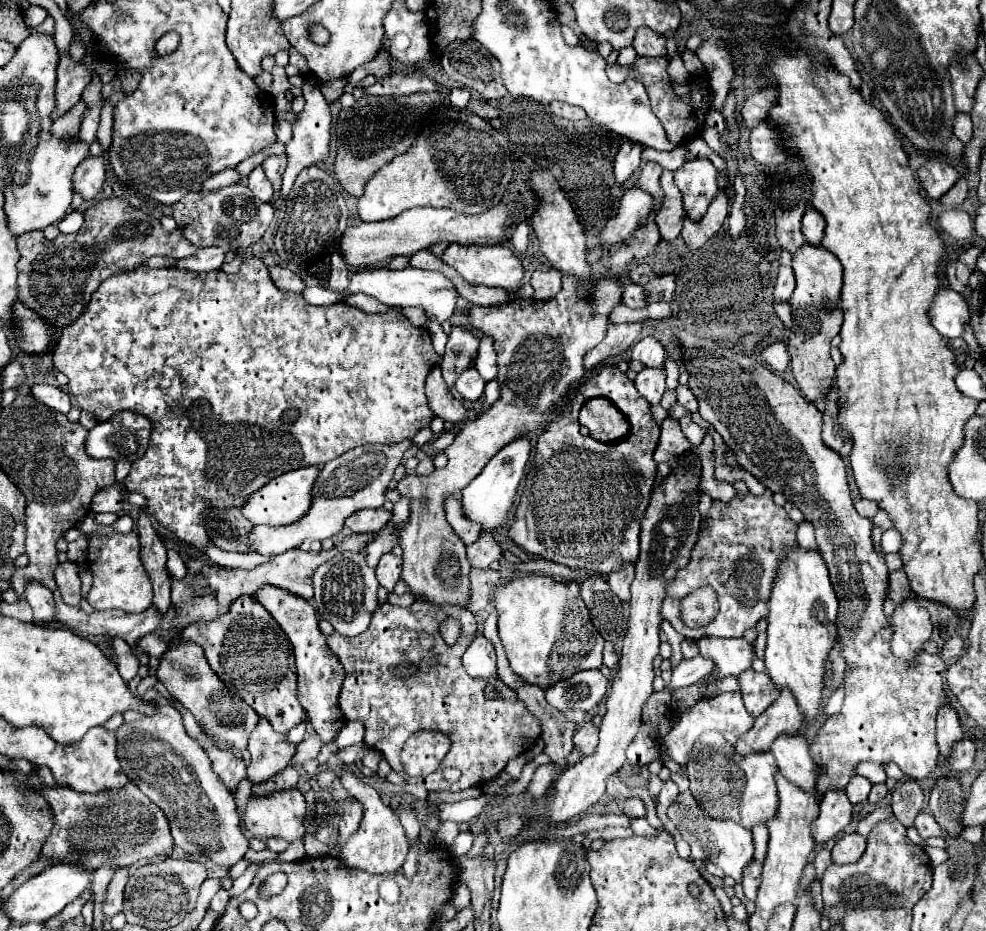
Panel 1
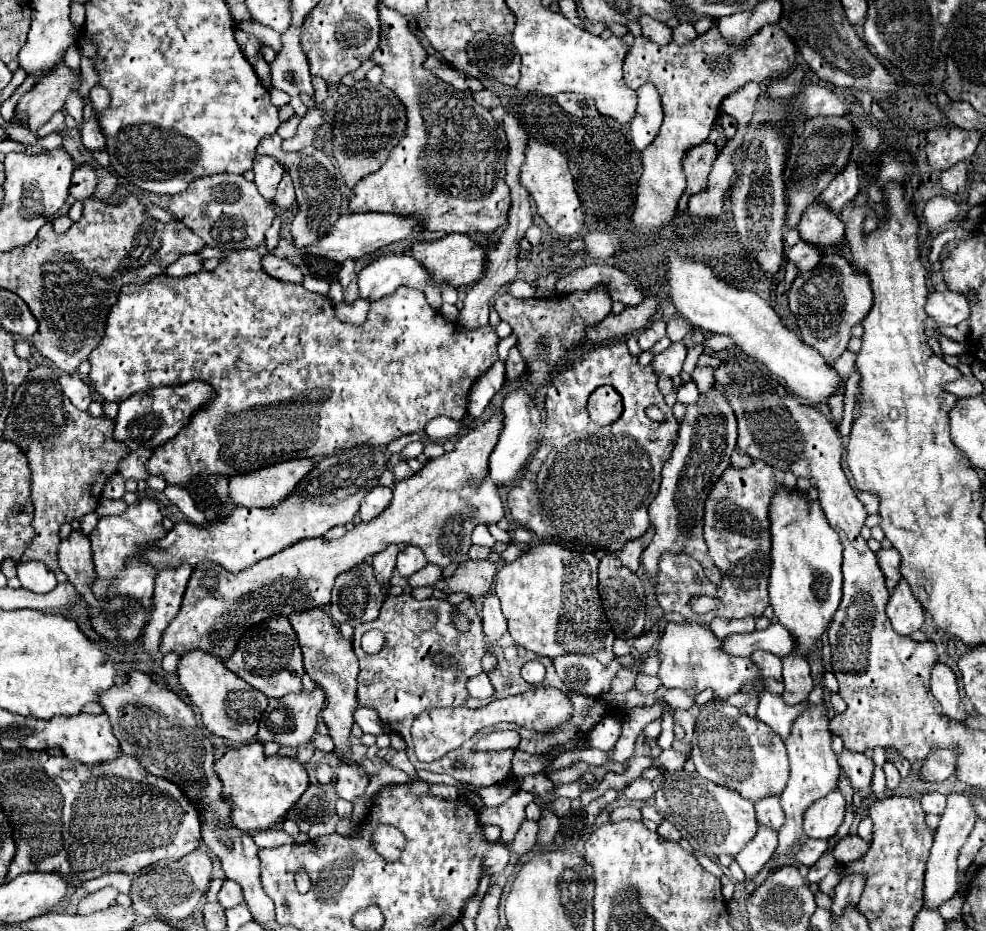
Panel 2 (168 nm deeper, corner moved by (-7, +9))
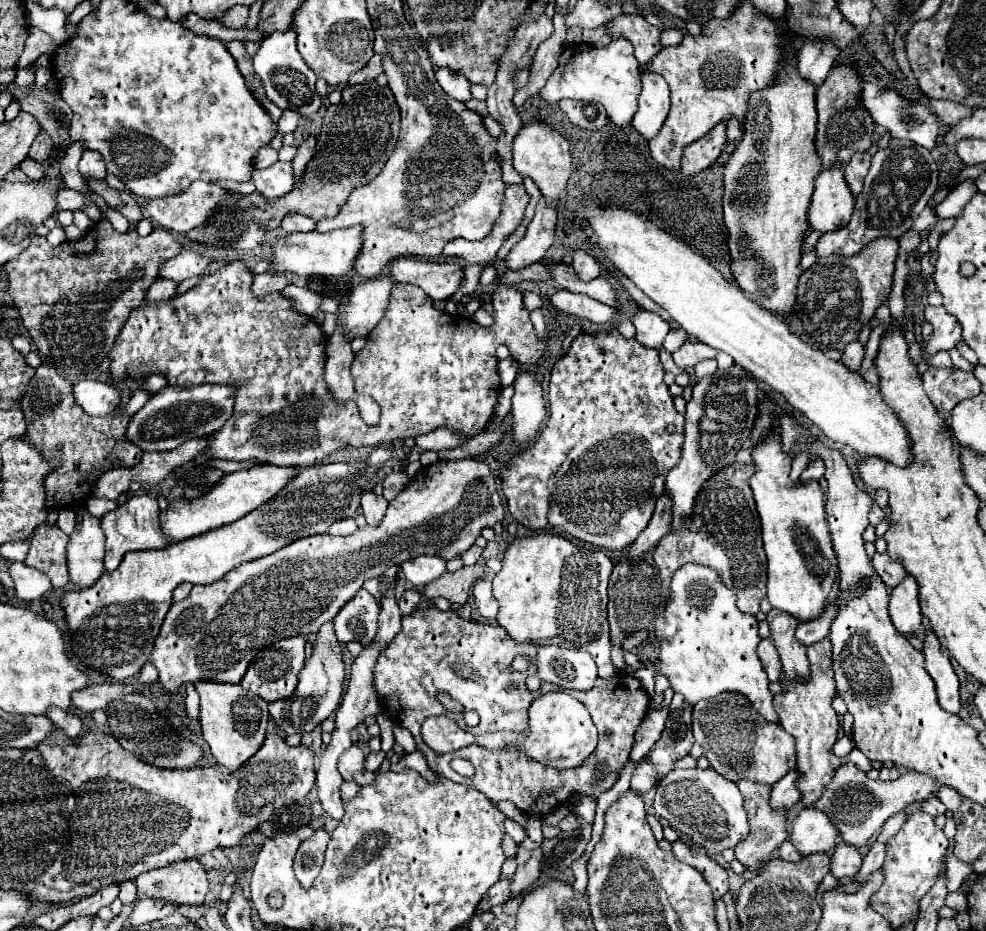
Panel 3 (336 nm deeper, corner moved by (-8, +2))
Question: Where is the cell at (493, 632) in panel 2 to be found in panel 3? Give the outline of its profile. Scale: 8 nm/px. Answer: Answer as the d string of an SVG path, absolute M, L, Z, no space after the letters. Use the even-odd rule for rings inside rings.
M478 579L474 583L472 597L474 597L474 603L484 619L490 619L490 621L496 619L498 601L492 597L492 581L490 579Z

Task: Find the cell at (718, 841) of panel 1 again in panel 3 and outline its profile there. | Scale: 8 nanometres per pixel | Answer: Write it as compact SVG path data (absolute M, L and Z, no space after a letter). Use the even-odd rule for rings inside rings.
M674 769L656 789L654 809L678 833L688 835L696 845L710 853L722 853L728 847L736 847L748 835L748 819L742 807L742 795L736 783L724 779L720 773L708 769Z

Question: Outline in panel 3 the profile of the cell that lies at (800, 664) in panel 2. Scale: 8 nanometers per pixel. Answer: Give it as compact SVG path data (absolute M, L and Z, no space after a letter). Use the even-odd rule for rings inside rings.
M770 609L766 615L766 621L772 631L774 645L778 649L784 673L790 679L804 679L810 675L810 663L806 657L806 647L796 641L794 631L798 627L798 619L792 619L788 613L780 613L776 609Z

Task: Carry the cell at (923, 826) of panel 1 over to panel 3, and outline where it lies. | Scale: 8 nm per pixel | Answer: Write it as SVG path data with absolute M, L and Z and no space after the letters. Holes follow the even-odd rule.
M930 797L930 799L922 801L922 809L924 809L926 813L930 813L932 817L934 817L934 815L942 815L942 813L946 813L946 807L942 805L942 801L940 801L938 797Z

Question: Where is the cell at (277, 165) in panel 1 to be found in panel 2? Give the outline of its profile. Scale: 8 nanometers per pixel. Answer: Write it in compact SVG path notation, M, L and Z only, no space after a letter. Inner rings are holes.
M283 164L283 180L279 182L279 188L277 188L277 194L275 194L275 204L283 212L289 210L295 204L295 192L293 192L293 184L291 184L291 174L289 174L285 164Z

